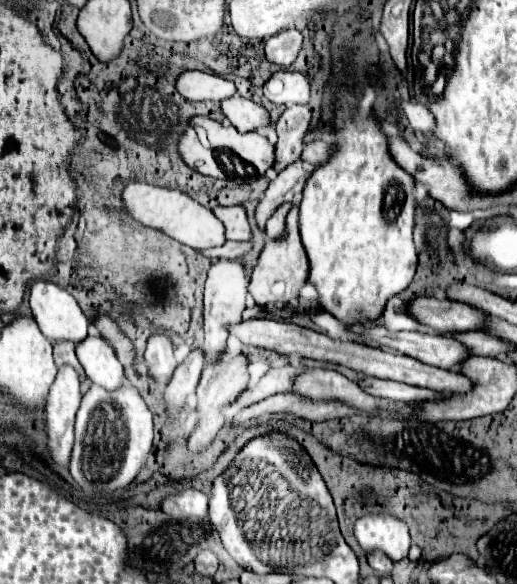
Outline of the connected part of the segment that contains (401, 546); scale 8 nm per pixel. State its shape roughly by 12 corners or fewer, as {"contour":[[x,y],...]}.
{"contour":[[391,512],[355,522],[365,552],[383,550],[393,562],[411,546],[407,524]]}

